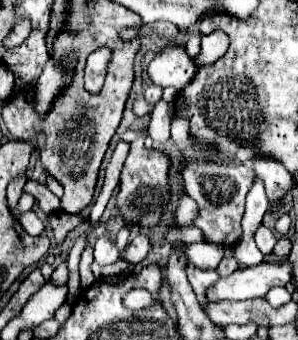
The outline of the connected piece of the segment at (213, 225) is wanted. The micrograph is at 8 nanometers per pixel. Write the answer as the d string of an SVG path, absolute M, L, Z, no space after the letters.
M175 130L171 134L179 150L179 160L183 164L183 180L187 186L189 196L197 202L199 214L195 218L195 226L203 232L205 242L221 244L221 246L235 246L241 240L241 218L245 212L245 198L255 180L253 168L247 166L225 166L219 162L209 162L203 154L195 154L189 134L183 130Z

